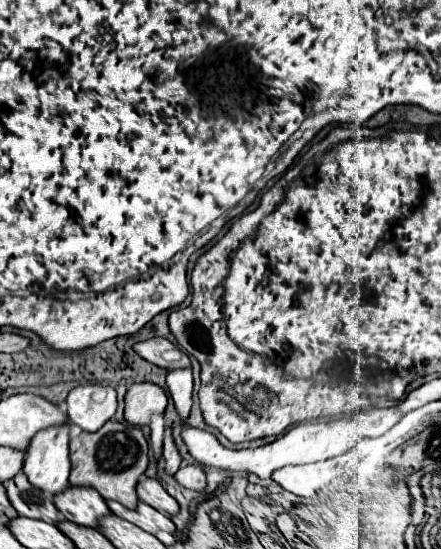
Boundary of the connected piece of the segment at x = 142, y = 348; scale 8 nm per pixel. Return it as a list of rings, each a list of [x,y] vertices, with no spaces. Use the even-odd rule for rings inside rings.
[[[152,337],[152,339],[148,339],[148,341],[140,341],[140,343],[136,343],[134,345],[134,351],[140,355],[140,357],[144,357],[146,361],[150,361],[150,363],[154,363],[154,365],[158,365],[158,367],[164,367],[164,369],[180,369],[180,367],[188,367],[188,357],[184,355],[182,359],[178,359],[178,361],[168,361],[166,357],[164,357],[164,353],[166,351],[170,351],[170,349],[176,349],[168,339],[164,339],[164,337]]]

